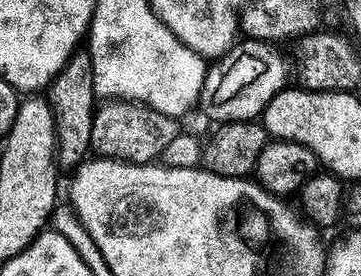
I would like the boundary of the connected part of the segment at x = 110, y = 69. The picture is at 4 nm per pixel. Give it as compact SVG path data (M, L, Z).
M158 17L147 23L147 31L153 35L143 35L141 41L141 37L131 37L129 33L129 41L125 41L125 45L115 53L115 57L107 63L101 63L99 73L103 77L94 81L96 96L101 99L107 97L113 99L112 101L141 104L166 117L181 119L200 102L209 70L208 62L183 44Z

